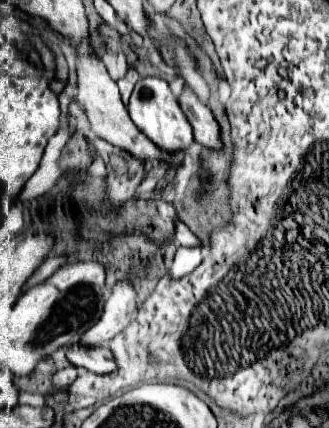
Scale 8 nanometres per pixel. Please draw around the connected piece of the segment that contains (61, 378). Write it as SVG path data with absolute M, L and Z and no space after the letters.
M66 367L66 369L56 371L56 375L54 375L54 379L52 379L54 389L56 389L56 391L64 391L64 389L68 389L68 385L72 385L72 381L76 379L76 375L78 375L76 367Z

